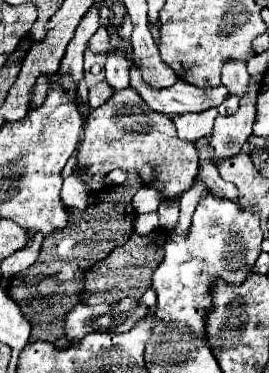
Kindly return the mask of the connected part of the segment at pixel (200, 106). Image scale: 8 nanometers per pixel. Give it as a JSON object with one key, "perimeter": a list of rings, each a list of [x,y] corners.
{"perimeter":[[[131,60],[131,88],[139,92],[139,96],[147,102],[151,110],[169,116],[209,110],[213,106],[219,106],[229,94],[225,86],[215,86],[213,90],[201,90],[183,80],[177,80],[171,88],[157,90],[143,80],[135,60]]]}

